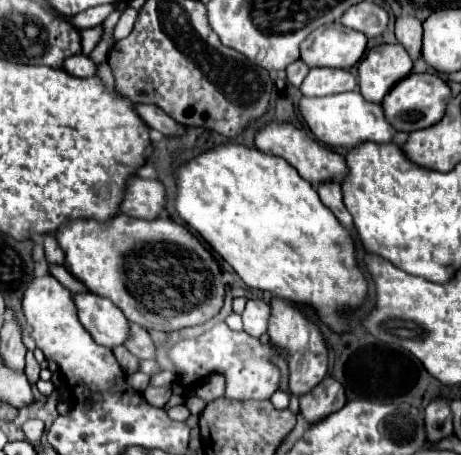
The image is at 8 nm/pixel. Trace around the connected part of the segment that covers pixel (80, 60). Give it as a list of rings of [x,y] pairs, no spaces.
[[[74,55],[74,57],[64,61],[64,71],[74,75],[74,77],[94,77],[96,75],[96,65],[86,55]]]

